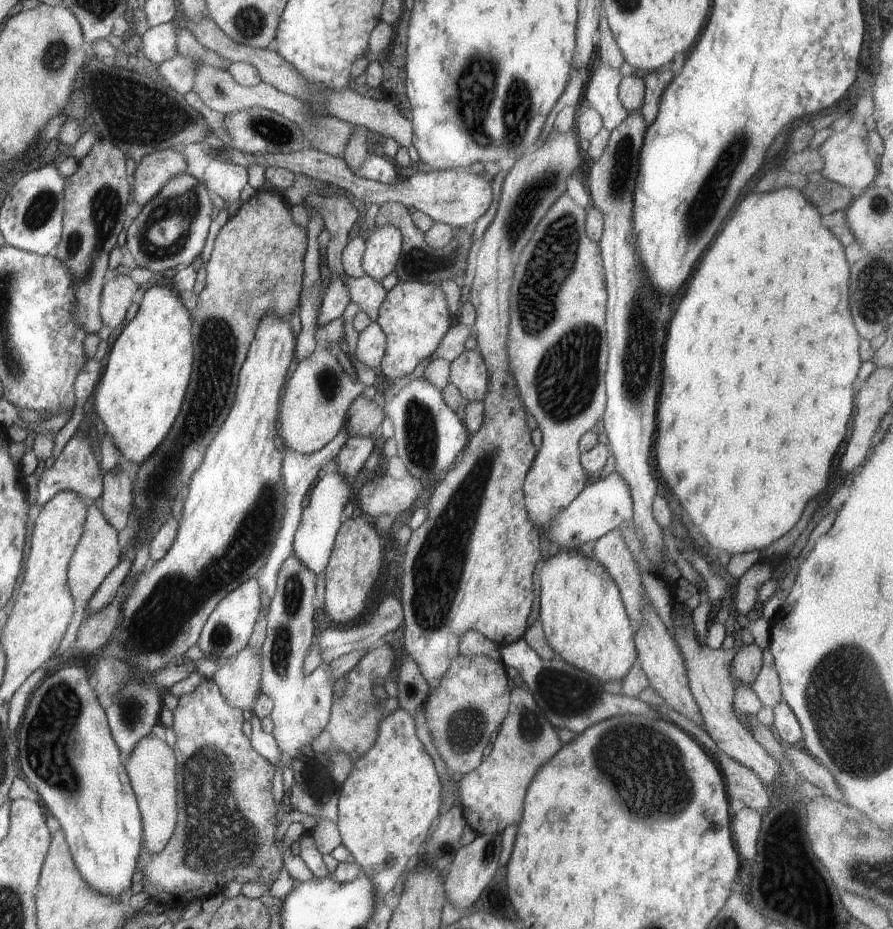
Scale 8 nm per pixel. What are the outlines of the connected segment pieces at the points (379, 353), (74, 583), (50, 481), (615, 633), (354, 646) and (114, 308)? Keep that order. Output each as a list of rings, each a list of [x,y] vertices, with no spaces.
[[[371,321],[371,323],[359,333],[355,357],[358,358],[358,361],[362,362],[362,364],[366,364],[366,366],[377,370],[377,368],[381,366],[386,345],[387,337],[382,327],[376,321]]]
[[[88,504],[87,517],[81,539],[75,548],[75,553],[69,562],[67,572],[68,586],[74,600],[87,600],[92,598],[96,589],[104,582],[104,579],[116,568],[124,549],[118,544],[118,531],[106,520],[104,513],[96,507]]]
[[[73,435],[65,448],[56,458],[53,466],[50,469],[44,470],[40,483],[38,484],[37,503],[42,506],[49,500],[52,500],[56,494],[68,489],[78,493],[86,502],[98,498],[103,493],[103,475],[101,466],[94,459],[92,452],[92,437],[84,437],[84,435]]]
[[[557,550],[545,560],[540,572],[540,610],[539,619],[549,645],[572,666],[585,670],[605,684],[622,680],[637,659],[635,645],[636,627],[629,619],[618,585],[612,575],[596,559],[584,555],[580,550]]]
[[[387,595],[379,602],[371,620],[366,624],[338,628],[333,625],[325,629],[314,642],[321,648],[324,664],[358,649],[370,649],[388,632],[402,628],[403,604],[394,595]]]
[[[130,275],[110,276],[103,286],[101,294],[101,319],[103,324],[116,328],[132,304],[134,294],[141,286]]]

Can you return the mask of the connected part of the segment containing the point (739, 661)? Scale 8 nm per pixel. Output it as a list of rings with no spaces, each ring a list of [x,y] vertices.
[[[754,642],[751,645],[741,645],[738,644],[737,652],[734,655],[734,658],[731,662],[731,677],[733,683],[736,685],[739,684],[749,684],[752,687],[752,684],[755,682],[758,673],[762,668],[762,649]]]

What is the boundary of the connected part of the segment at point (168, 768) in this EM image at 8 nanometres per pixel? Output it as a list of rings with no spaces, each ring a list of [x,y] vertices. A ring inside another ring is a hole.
[[[150,733],[136,743],[124,763],[142,815],[143,848],[149,853],[160,852],[168,844],[177,823],[175,752],[165,740]]]

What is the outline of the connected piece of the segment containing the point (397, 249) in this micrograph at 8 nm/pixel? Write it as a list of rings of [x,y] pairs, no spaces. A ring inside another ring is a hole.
[[[377,224],[376,230],[365,239],[363,269],[365,274],[380,282],[395,270],[401,255],[403,236],[393,224]]]

